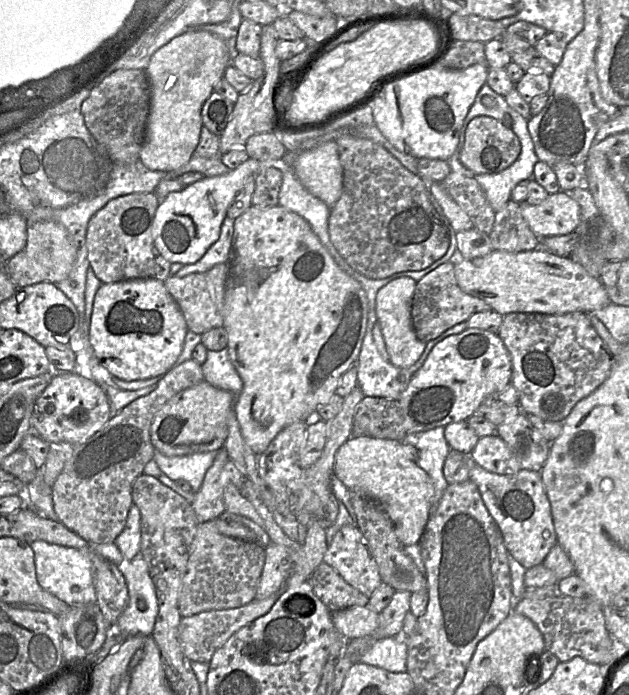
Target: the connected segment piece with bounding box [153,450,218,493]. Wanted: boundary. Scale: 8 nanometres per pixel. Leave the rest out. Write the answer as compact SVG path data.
M218 451L200 452L187 456L165 456L154 452L154 461L173 481L185 480L196 493L203 484L206 472L212 466Z

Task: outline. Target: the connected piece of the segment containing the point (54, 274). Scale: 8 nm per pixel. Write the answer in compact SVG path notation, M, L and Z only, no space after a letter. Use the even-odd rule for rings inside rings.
M51 221L27 222L25 247L6 261L6 272L17 288L40 282L57 283L69 275L75 258L75 247L61 224Z

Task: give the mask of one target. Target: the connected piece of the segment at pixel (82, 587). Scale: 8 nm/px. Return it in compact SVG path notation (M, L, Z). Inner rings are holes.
M44 541L30 543L34 552L36 578L39 585L69 606L96 604L91 561L81 551Z

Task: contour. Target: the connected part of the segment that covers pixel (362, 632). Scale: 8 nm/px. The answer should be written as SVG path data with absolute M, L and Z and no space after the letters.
M367 606L331 612L331 619L336 631L346 640L372 635L379 624L378 614Z

